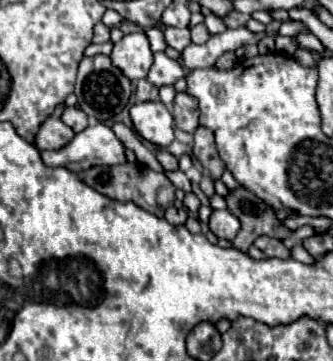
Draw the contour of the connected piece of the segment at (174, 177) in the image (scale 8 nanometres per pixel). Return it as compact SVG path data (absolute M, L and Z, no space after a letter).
M180 170L174 172L165 171L164 173L169 178L169 180L173 182L174 186L177 189L181 189L185 193L192 191L191 182L189 181L185 173L183 173L182 171Z

